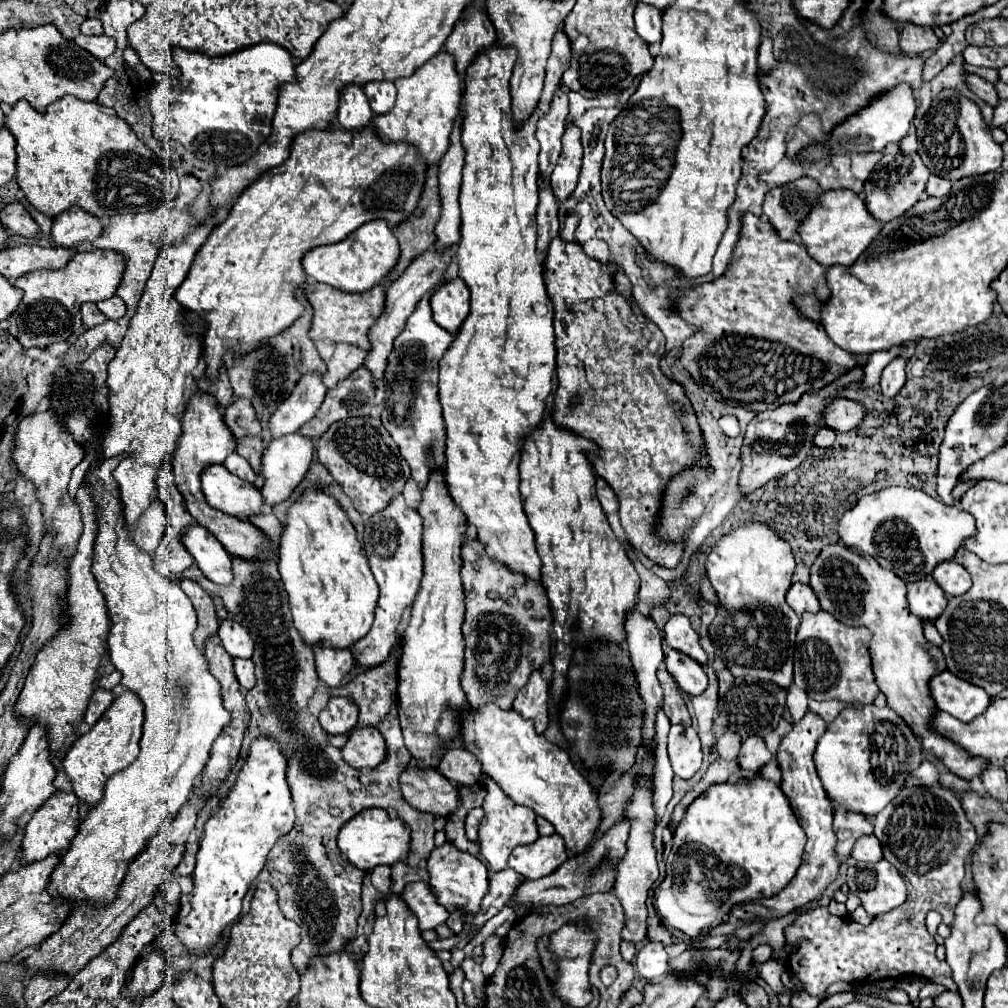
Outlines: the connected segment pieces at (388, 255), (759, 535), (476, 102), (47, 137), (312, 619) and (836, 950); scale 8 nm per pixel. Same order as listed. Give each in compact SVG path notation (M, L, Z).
M372 220L336 244L310 250L304 256L304 270L312 280L330 284L342 292L366 292L388 278L388 272L396 266L396 256L400 256L400 248L392 228L384 220Z
M764 524L742 526L722 536L722 540L712 548L706 560L706 570L724 608L710 626L710 640L716 654L726 662L726 668L734 676L768 680L788 690L794 682L792 658L800 624L800 616L792 612L784 600L794 572L790 544Z
M498 44L488 46L488 50L482 50L466 68L464 76L464 90L462 90L462 104L460 110L464 114L462 120L462 146L466 150L464 156L464 168L462 168L462 188L460 188L460 212L462 212L462 228L460 228L460 244L456 248L456 260L460 266L458 276L468 284L470 288L470 314L464 320L462 328L454 336L452 346L440 360L440 404L442 404L442 414L444 414L444 424L446 424L446 482L448 482L448 492L454 500L454 504L464 512L466 522L474 524L478 528L478 540L484 544L488 556L492 560L498 560L504 564L510 572L528 576L530 580L540 582L540 556L534 546L534 532L528 524L528 518L524 516L524 506L522 498L518 492L520 486L520 476L518 476L518 452L520 452L520 436L526 432L532 432L540 424L540 418L546 408L546 398L550 396L550 380L552 380L552 370L556 368L556 348L554 348L554 328L552 328L552 318L554 318L554 308L552 302L546 294L544 278L542 278L542 264L538 262L536 256L536 208L538 208L538 152L540 152L540 142L536 140L536 124L538 124L538 114L534 112L528 120L516 122L514 112L512 112L512 96L510 96L510 76L512 68L516 62L516 48L500 48Z
M64 96L62 100L50 104L44 114L40 114L26 100L18 100L12 106L12 112L6 116L6 126L16 138L16 182L26 194L28 202L50 218L58 216L70 206L80 206L82 210L98 218L112 218L116 214L156 210L166 204L166 192L168 202L176 198L178 176L174 168L162 158L158 158L144 142L140 142L136 132L114 112L114 108L102 106L98 102L82 102L80 98Z
M310 488L292 504L278 548L278 570L302 640L312 648L322 646L314 648L318 678L330 688L340 688L354 670L354 656L344 648L352 648L356 640L370 632L378 604L378 584L356 540L352 522L332 496Z
M940 784L928 786L928 788L904 788L898 792L898 796L874 816L874 834L882 844L884 858L900 870L904 876L904 882L908 886L908 900L898 906L896 910L888 914L880 914L872 920L870 926L860 926L858 922L850 918L838 918L828 912L826 906L818 906L814 910L802 912L786 930L786 942L790 942L794 948L788 954L786 966L792 976L796 976L804 988L806 994L810 996L820 996L826 998L828 986L836 982L848 982L848 984L858 984L858 982L878 982L884 978L900 978L900 976L916 976L922 980L932 980L938 976L950 976L950 968L946 960L938 960L934 956L936 950L936 940L928 934L926 930L926 914L930 910L936 910L942 914L944 924L952 924L954 920L954 906L958 904L962 896L960 882L964 878L964 864L970 852L976 846L976 830L972 822L968 820L958 796Z

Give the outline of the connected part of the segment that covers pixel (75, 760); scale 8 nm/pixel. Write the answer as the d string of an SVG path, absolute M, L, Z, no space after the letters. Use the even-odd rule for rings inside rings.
M122 692L114 698L112 706L102 714L102 718L92 726L90 732L82 734L72 748L66 752L62 760L62 768L68 774L74 794L82 802L98 804L104 796L104 784L110 776L120 772L124 766L132 764L132 760L138 756L138 742L142 736L142 702L132 692Z

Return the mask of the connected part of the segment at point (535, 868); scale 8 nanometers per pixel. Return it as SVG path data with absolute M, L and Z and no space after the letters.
M558 834L552 836L540 836L536 842L528 846L520 846L512 850L512 856L508 858L508 866L522 876L534 880L552 874L560 864L568 860L564 840Z

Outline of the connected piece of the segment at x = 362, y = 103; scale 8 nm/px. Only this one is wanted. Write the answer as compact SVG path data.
M348 84L348 88L340 90L340 108L338 122L348 130L362 130L370 124L372 108L368 104L366 94L358 84Z

